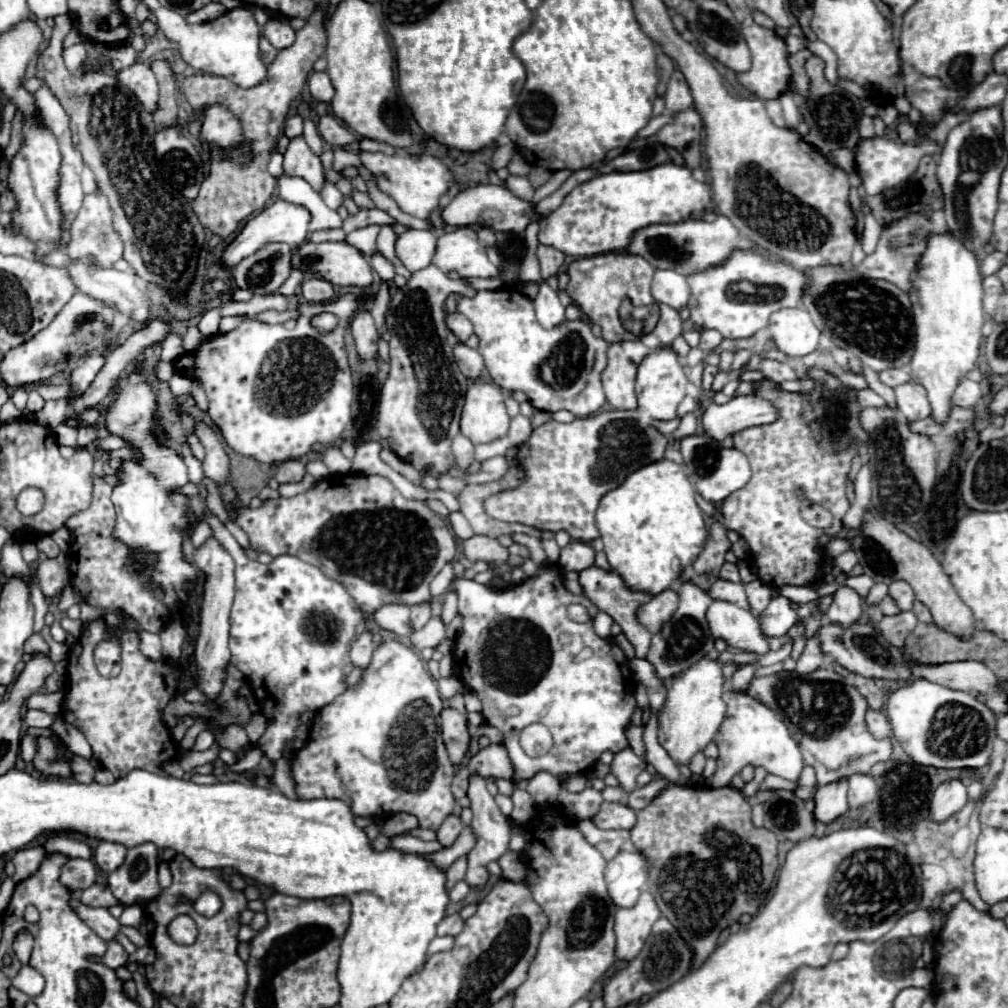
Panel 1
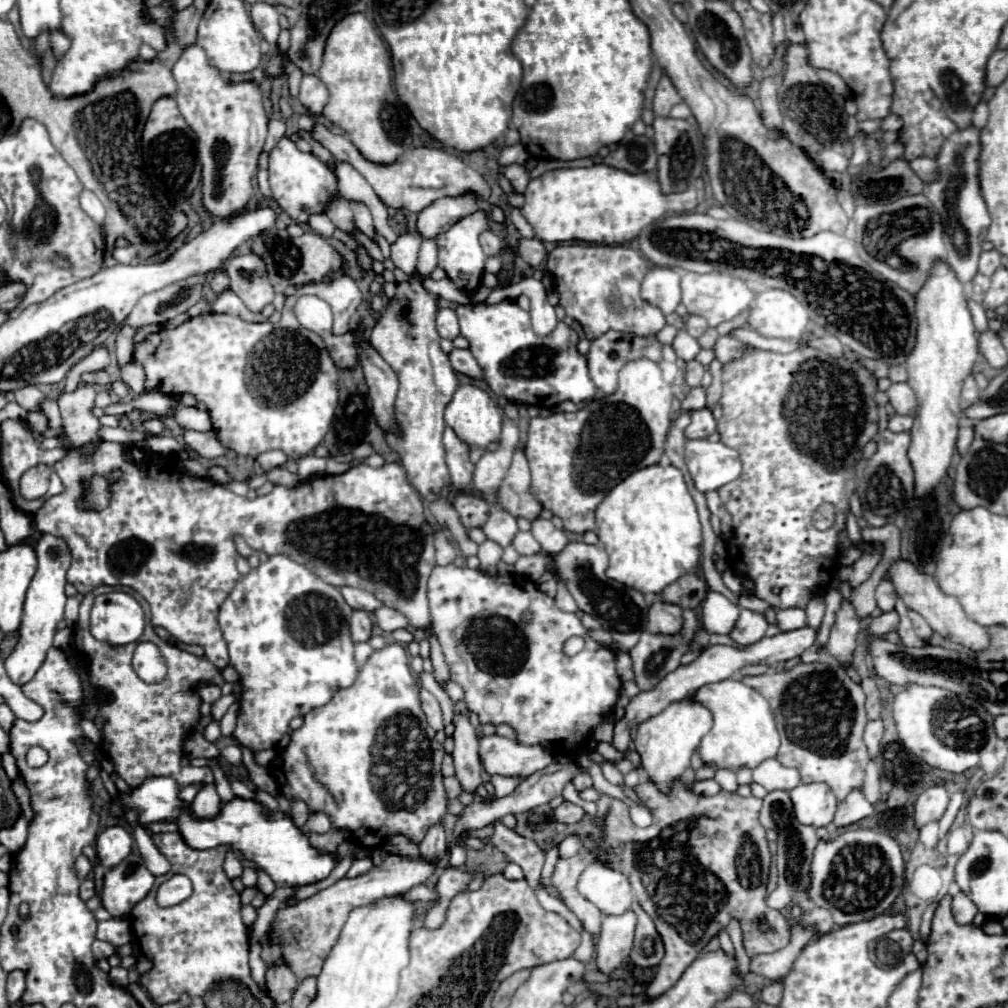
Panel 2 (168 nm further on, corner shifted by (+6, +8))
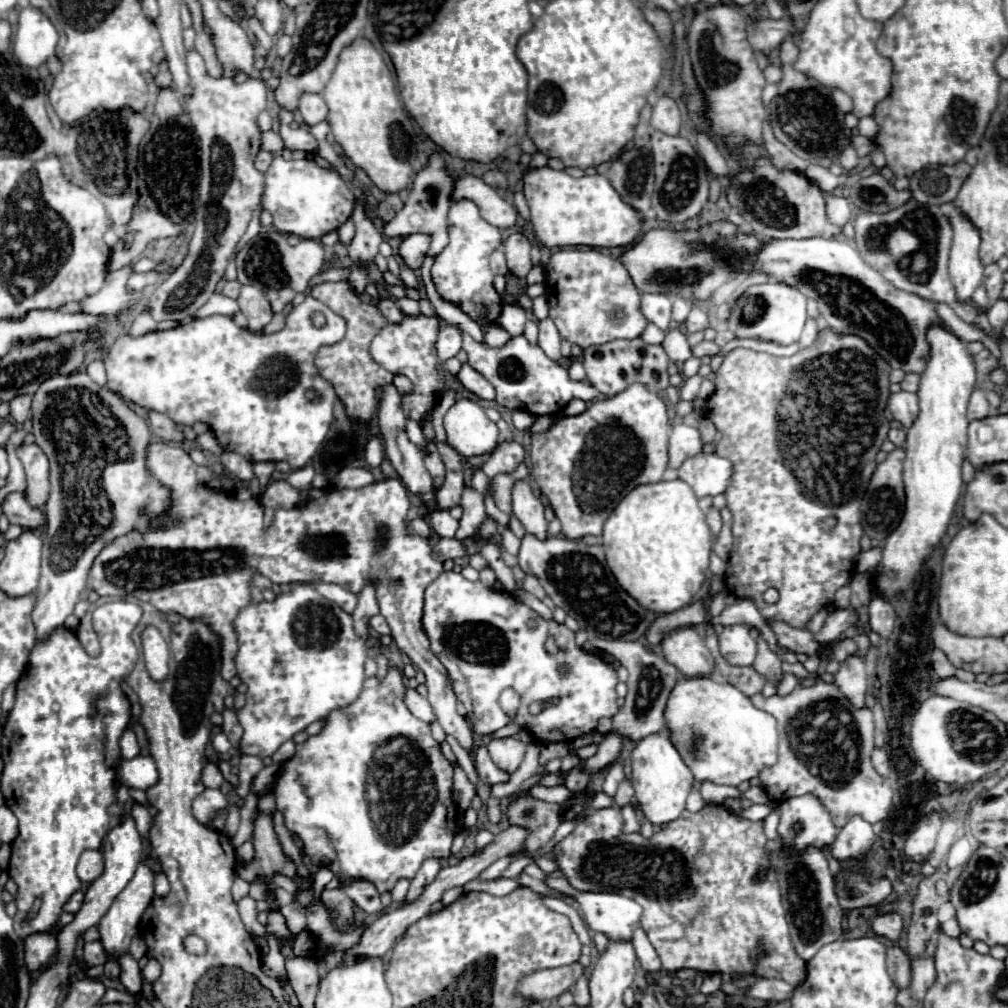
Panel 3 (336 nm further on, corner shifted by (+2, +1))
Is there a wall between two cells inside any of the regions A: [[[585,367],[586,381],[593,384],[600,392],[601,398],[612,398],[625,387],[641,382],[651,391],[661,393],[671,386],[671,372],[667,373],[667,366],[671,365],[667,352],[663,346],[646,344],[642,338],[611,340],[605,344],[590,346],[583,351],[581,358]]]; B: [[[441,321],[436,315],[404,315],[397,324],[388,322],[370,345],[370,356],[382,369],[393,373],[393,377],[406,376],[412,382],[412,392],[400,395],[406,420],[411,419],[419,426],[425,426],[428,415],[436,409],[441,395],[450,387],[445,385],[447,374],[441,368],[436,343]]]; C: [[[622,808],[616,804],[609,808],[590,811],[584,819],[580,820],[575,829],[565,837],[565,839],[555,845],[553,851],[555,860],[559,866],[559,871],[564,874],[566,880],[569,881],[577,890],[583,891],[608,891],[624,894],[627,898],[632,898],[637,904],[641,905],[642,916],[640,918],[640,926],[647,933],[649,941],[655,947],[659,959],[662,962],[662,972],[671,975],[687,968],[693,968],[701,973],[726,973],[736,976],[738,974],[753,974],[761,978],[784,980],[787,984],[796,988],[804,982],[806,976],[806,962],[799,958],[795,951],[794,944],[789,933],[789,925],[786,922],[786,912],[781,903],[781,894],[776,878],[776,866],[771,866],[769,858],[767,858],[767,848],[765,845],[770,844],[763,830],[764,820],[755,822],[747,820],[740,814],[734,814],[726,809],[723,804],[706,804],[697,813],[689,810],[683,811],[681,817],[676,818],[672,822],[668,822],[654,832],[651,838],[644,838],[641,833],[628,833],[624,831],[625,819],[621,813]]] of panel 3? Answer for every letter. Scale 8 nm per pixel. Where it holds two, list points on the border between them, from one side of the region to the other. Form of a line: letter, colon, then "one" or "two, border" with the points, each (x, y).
A: one
B: one
C: one

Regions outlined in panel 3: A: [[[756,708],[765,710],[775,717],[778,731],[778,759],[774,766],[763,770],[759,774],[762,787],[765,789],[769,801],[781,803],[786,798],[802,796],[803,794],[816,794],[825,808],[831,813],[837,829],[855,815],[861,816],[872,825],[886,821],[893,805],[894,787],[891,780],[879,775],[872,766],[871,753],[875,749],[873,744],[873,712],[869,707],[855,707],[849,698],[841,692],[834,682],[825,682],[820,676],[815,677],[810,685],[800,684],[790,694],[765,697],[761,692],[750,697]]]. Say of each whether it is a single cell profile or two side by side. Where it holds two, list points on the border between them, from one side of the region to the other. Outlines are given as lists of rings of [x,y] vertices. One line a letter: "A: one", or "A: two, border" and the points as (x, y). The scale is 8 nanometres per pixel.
A: one

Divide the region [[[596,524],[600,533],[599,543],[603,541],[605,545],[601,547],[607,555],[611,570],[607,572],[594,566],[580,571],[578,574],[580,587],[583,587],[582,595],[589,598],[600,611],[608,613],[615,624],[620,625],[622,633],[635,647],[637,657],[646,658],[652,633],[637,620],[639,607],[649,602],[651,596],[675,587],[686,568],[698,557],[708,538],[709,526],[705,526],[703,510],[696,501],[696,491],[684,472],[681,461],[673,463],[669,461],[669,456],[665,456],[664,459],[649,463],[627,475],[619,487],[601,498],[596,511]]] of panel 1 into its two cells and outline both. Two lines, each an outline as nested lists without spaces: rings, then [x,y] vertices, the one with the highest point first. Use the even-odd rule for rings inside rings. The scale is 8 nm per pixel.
[[[669,456],[633,471],[619,487],[603,495],[596,511],[596,524],[600,533],[599,543],[603,541],[605,545],[601,547],[607,555],[611,570],[618,573],[630,589],[652,596],[675,587],[686,568],[702,551],[709,528],[705,526],[703,510],[696,501],[696,491],[681,461],[673,463],[669,461]]]
[[[594,566],[588,567],[588,569],[584,569],[578,574],[580,587],[583,587],[582,595],[589,598],[600,611],[608,613],[613,618],[615,624],[620,625],[622,633],[626,635],[626,638],[635,647],[637,657],[646,658],[652,641],[652,633],[642,623],[639,623],[636,613],[639,607],[649,602],[652,595],[630,589],[630,587],[625,585],[623,578],[612,570],[607,572],[606,570],[600,569],[600,567]]]

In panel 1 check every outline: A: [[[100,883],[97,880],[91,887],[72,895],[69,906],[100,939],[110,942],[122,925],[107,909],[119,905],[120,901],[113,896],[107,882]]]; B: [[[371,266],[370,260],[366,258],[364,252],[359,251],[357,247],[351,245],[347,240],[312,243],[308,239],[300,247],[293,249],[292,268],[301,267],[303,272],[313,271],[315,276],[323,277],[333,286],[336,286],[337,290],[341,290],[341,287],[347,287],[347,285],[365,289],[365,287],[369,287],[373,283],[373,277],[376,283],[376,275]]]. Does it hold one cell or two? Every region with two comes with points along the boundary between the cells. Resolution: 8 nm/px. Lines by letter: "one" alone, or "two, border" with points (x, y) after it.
A: two, border (76, 893), (77, 897), (89, 906), (107, 908)
B: one

